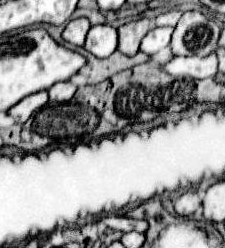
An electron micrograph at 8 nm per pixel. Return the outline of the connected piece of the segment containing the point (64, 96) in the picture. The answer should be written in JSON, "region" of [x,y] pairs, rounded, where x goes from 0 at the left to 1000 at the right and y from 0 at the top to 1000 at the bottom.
{"region":[[[280,327],[280,335],[244,335],[227,359],[213,363],[218,415],[307,415],[333,383],[342,351],[316,327]]]}

